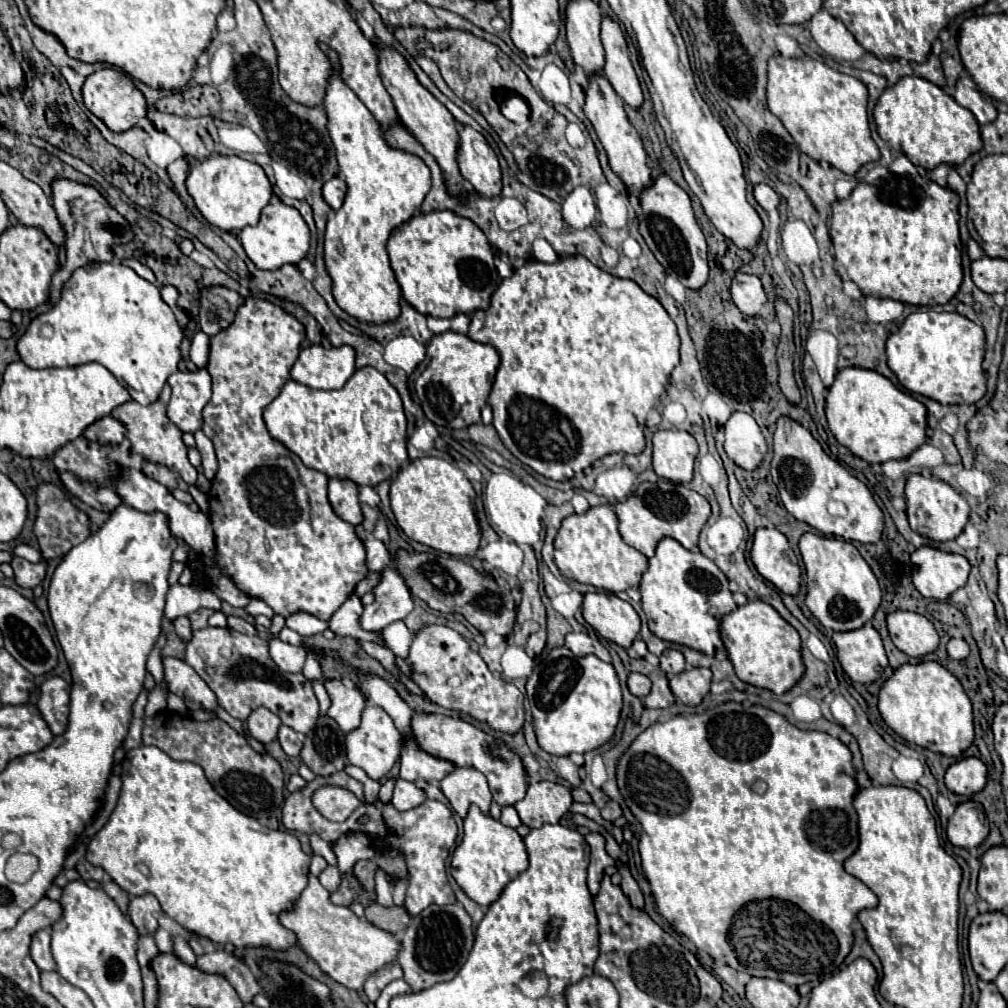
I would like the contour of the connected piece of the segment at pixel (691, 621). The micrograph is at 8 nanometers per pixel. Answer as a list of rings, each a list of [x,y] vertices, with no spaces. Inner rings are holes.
[[[666,537],[658,543],[654,557],[648,559],[648,571],[640,579],[640,595],[642,595],[642,611],[648,619],[648,627],[656,637],[678,645],[688,645],[706,655],[714,655],[716,649],[724,647],[720,639],[720,619],[732,609],[736,609],[736,603],[728,589],[726,575],[718,569],[718,565],[712,559],[704,557],[698,551],[688,551],[676,539]]]

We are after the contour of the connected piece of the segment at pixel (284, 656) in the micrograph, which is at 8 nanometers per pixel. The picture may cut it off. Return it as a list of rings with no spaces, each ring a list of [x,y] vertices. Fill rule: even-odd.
[[[272,639],[270,641],[270,657],[282,671],[300,673],[302,667],[304,667],[306,649],[304,647],[294,647],[294,645],[284,643],[280,639]]]

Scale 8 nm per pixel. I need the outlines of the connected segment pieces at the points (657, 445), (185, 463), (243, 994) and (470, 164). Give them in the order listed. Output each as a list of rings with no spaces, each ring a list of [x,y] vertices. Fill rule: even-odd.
[[[678,429],[654,433],[654,471],[658,477],[674,483],[690,483],[694,459],[698,455],[696,439]]]
[[[164,385],[160,397],[154,403],[144,407],[136,401],[128,401],[128,403],[116,407],[110,413],[110,417],[114,417],[116,421],[120,421],[126,427],[126,437],[130,441],[130,453],[138,453],[138,455],[142,455],[142,459],[146,459],[150,463],[164,465],[172,471],[178,471],[180,477],[188,485],[194,485],[196,483],[196,469],[190,465],[190,461],[186,457],[188,449],[182,441],[182,433],[180,433],[180,429],[176,429],[176,425],[172,425],[172,421],[168,421],[168,415],[166,415],[168,397],[170,397],[170,389],[168,389],[168,385]]]
[[[216,949],[214,953],[204,953],[198,957],[196,967],[204,973],[222,975],[244,1003],[250,1003],[252,997],[260,993],[260,985],[256,985],[256,977],[252,977],[252,971],[232,953],[226,953],[222,949]]]
[[[458,125],[458,167],[460,175],[474,187],[476,193],[484,197],[498,197],[502,189],[502,173],[498,165],[498,157],[484,139],[482,133],[472,129],[470,125]]]

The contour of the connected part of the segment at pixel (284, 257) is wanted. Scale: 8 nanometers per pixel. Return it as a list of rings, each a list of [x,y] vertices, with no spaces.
[[[280,199],[270,201],[262,209],[258,225],[244,227],[238,233],[238,239],[240,239],[248,259],[258,269],[278,269],[278,267],[282,267],[286,263],[296,265],[306,257],[306,253],[310,249],[310,229],[306,225],[306,221],[302,219],[302,215],[294,207],[284,205]]]

